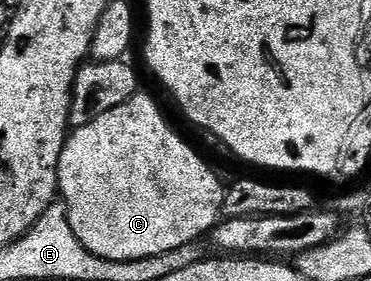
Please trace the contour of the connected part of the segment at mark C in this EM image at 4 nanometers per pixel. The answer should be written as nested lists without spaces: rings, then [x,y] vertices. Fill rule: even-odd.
[[[145,94],[134,96],[124,106],[100,114],[88,126],[67,135],[58,163],[58,190],[76,238],[92,254],[109,260],[152,258],[152,254],[168,254],[168,250],[201,241],[223,215],[224,184],[170,129],[157,102]]]

